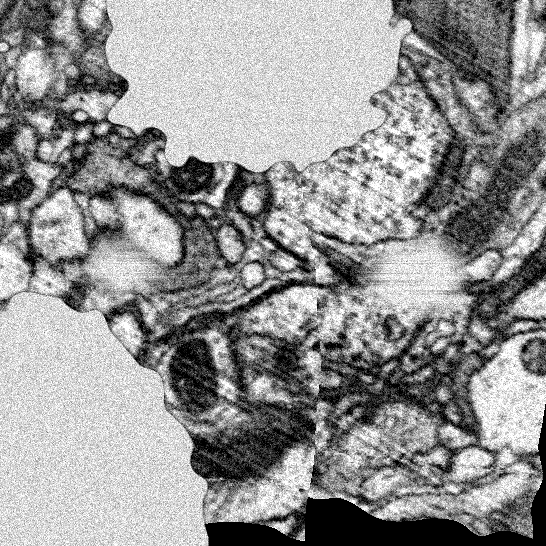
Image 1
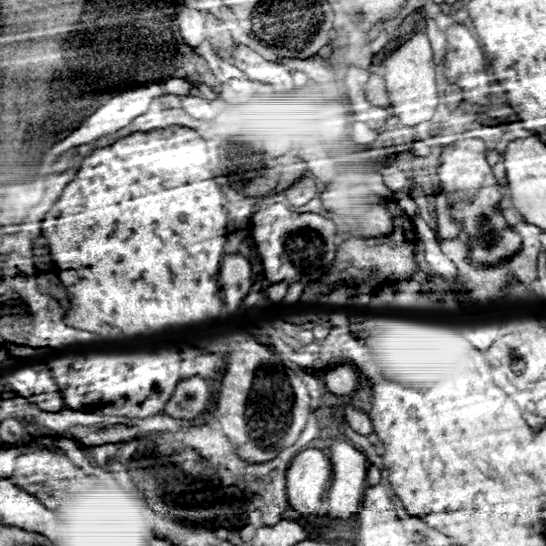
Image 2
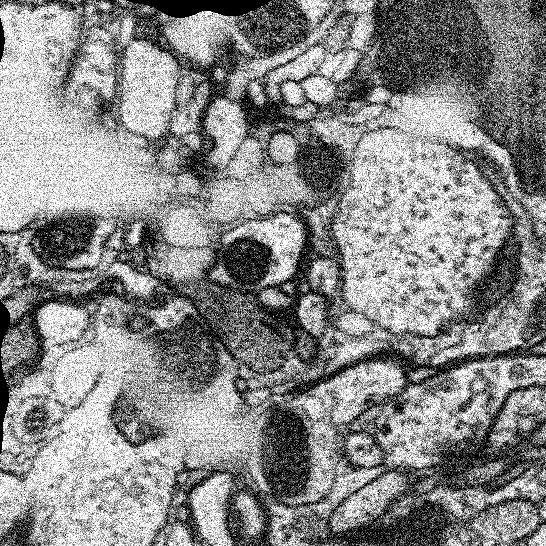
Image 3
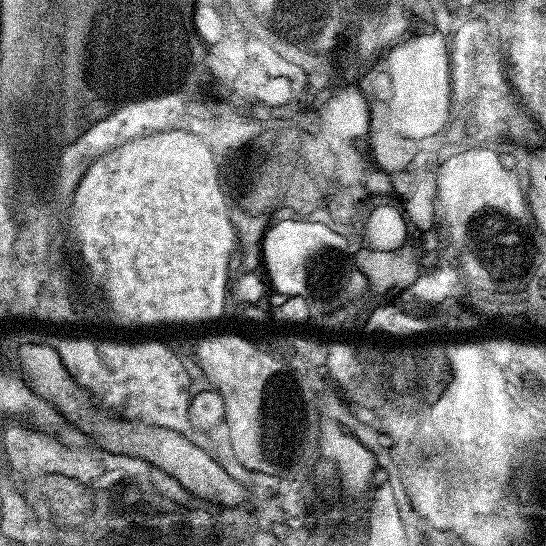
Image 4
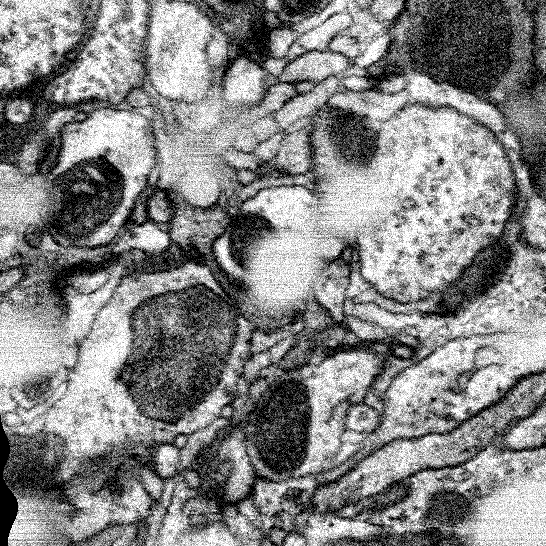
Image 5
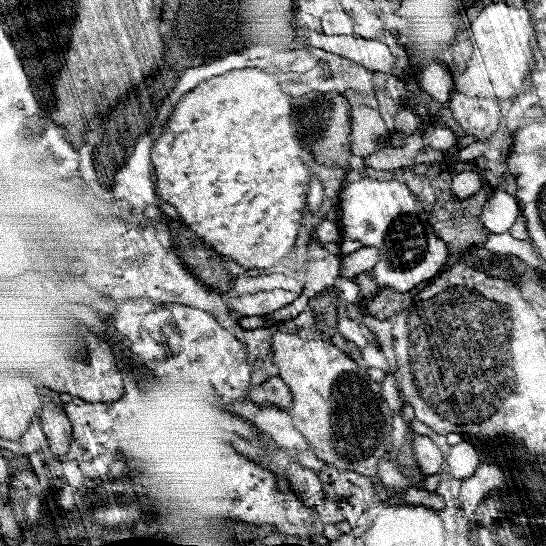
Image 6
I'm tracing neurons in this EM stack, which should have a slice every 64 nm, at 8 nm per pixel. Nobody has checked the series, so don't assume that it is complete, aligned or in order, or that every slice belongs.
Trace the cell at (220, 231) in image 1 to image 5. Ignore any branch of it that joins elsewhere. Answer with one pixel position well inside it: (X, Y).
(329, 286)

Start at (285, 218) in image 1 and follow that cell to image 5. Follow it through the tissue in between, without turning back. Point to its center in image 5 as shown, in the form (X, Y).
(440, 190)

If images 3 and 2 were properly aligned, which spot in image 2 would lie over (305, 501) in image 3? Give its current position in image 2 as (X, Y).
(251, 462)

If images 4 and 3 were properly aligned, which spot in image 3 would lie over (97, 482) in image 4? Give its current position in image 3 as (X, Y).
(468, 510)

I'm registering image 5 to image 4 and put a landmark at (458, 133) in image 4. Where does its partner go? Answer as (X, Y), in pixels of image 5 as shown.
(135, 93)

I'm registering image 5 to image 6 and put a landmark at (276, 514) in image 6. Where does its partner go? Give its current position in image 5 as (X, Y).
(344, 535)

